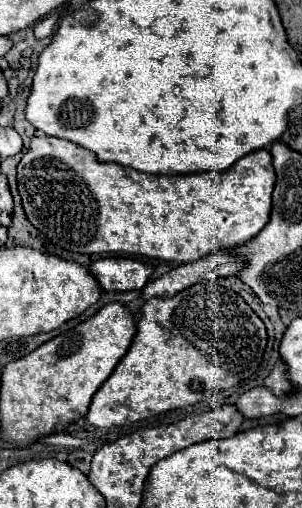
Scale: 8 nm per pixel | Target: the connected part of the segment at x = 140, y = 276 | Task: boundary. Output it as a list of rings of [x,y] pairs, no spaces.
[[[131,257],[99,259],[91,265],[91,273],[105,291],[143,289],[153,275],[153,265]]]

